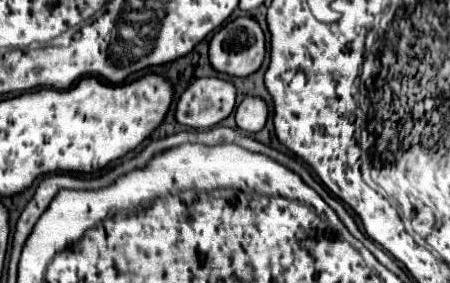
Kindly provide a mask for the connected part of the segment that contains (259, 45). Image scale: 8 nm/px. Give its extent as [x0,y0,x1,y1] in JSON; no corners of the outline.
[209,16,265,76]

